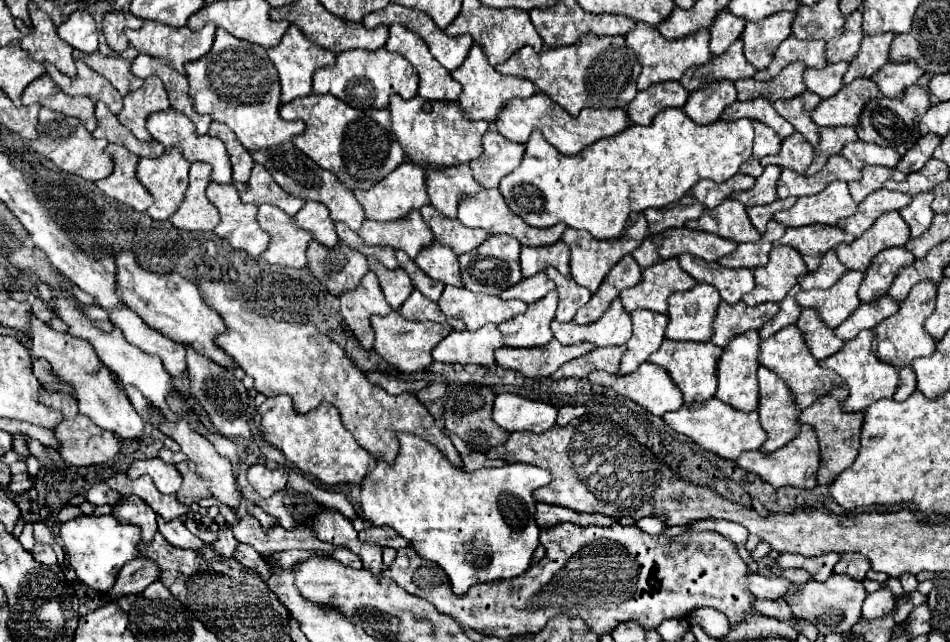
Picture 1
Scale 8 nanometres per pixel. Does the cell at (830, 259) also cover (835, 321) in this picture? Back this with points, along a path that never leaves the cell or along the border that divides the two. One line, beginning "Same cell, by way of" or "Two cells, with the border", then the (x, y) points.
Two cells, with the border (801, 290), (831, 288), (847, 272), (847, 270)

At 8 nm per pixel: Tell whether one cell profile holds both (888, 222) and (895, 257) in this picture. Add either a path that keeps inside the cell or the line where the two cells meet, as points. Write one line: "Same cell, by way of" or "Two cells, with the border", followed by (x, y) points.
Two cells, with the border (864, 273), (878, 252), (888, 248), (903, 247)

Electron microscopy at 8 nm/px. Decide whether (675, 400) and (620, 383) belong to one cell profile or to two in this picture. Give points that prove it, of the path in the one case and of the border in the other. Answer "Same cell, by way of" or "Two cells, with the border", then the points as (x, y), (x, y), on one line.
Same cell, by way of (623, 382)

